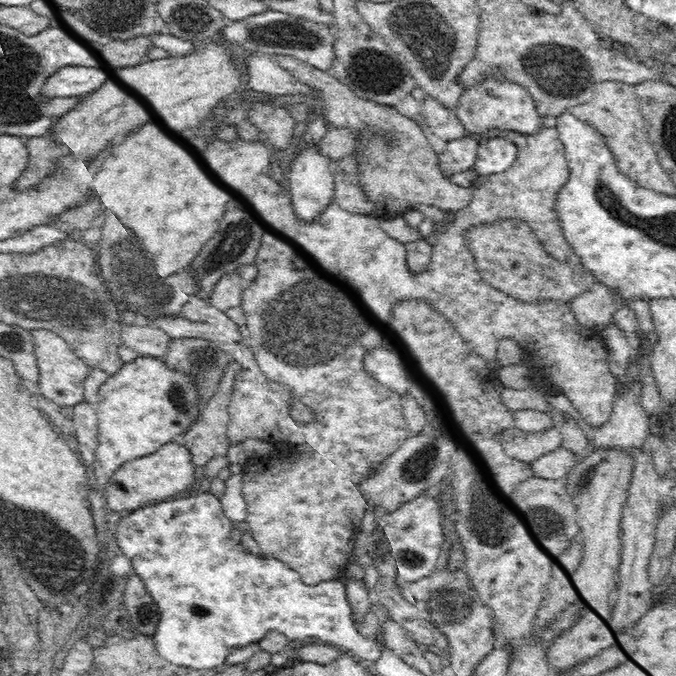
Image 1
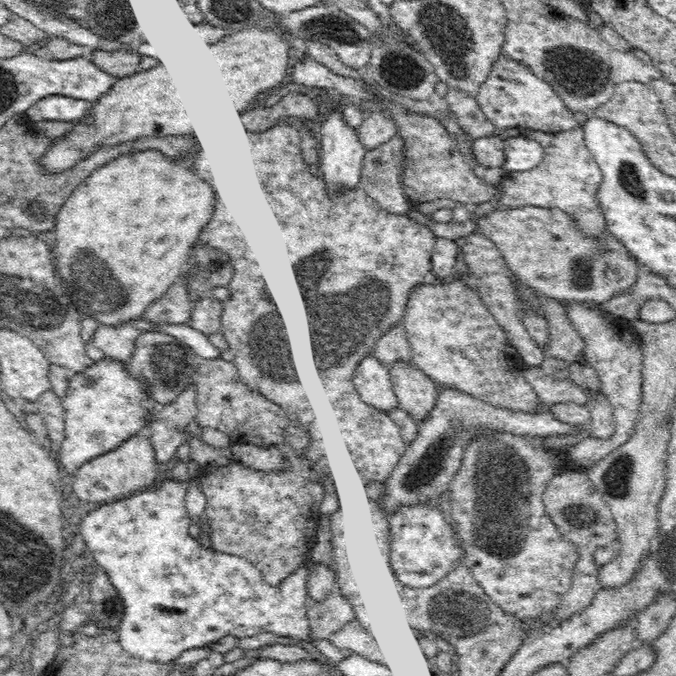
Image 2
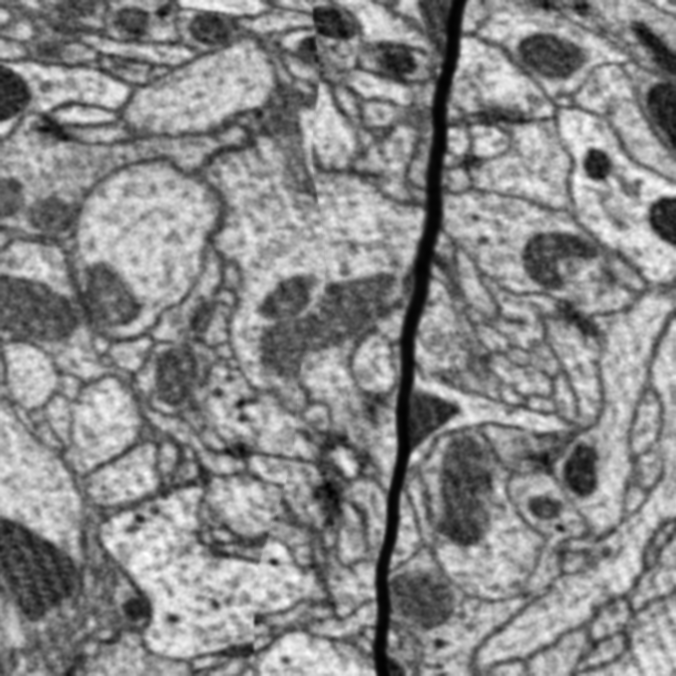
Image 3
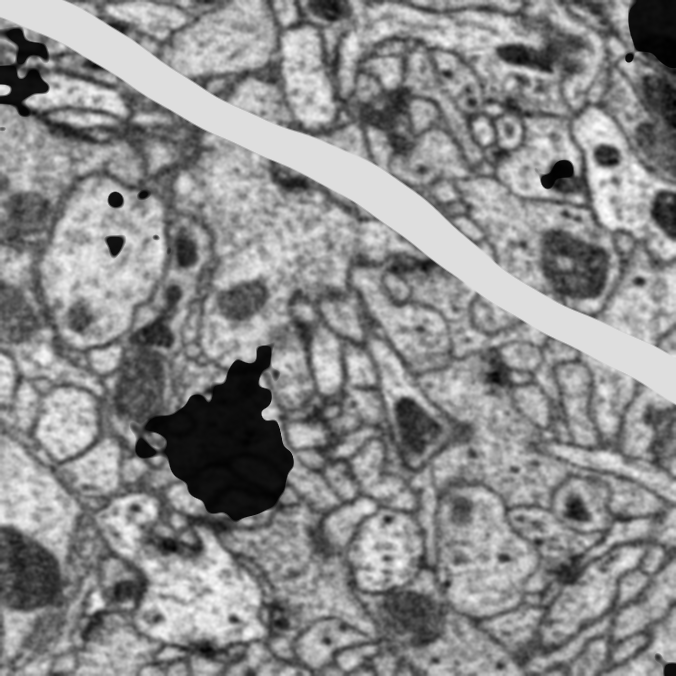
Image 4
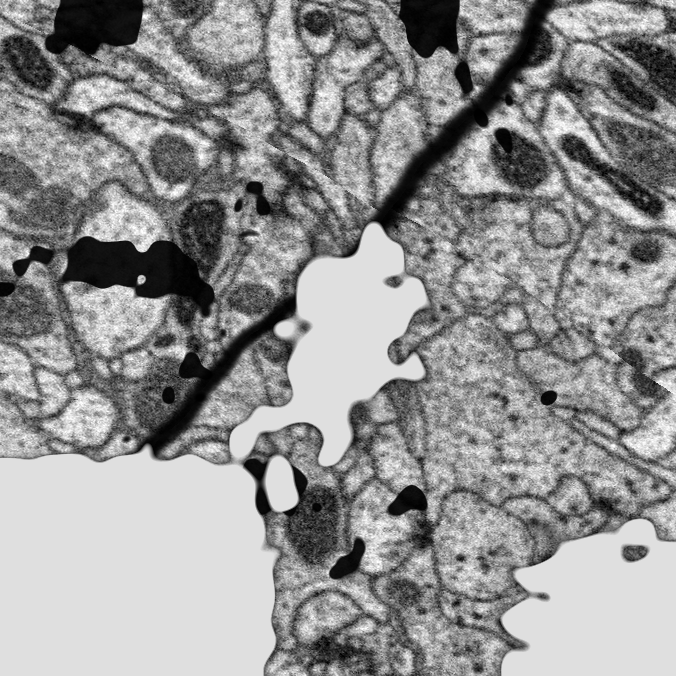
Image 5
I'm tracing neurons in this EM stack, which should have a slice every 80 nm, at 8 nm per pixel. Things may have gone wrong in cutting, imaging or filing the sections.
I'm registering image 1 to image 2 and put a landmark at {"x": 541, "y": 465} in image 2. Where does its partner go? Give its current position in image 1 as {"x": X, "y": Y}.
{"x": 500, "y": 472}

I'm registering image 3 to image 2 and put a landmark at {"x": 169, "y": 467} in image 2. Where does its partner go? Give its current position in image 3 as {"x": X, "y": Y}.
{"x": 184, "y": 477}

